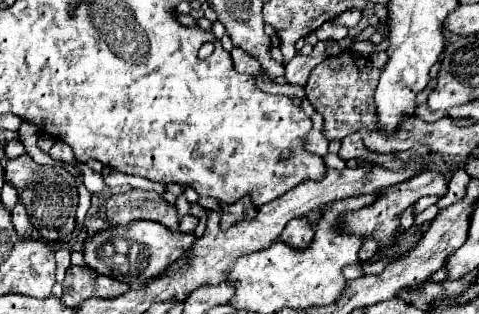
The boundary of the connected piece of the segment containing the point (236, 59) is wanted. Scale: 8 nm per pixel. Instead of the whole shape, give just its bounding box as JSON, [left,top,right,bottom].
[230,48,260,77]

